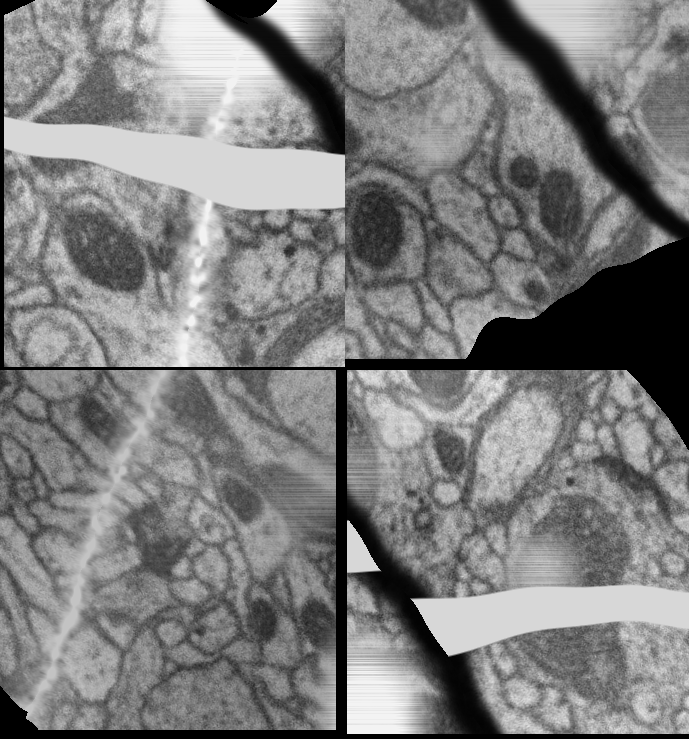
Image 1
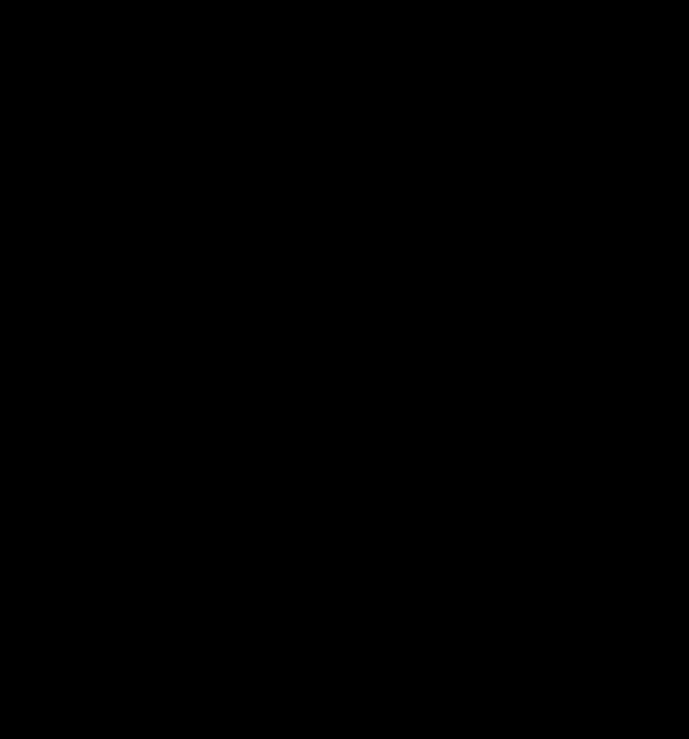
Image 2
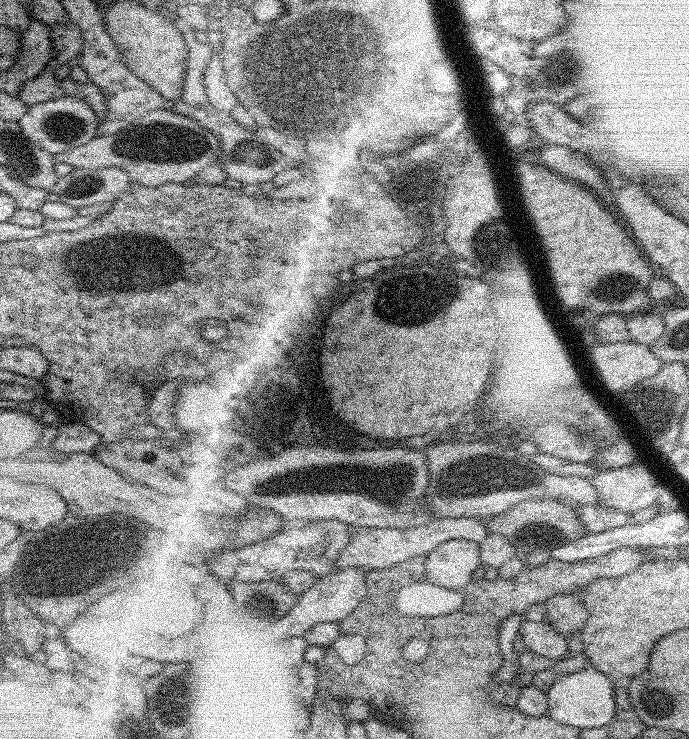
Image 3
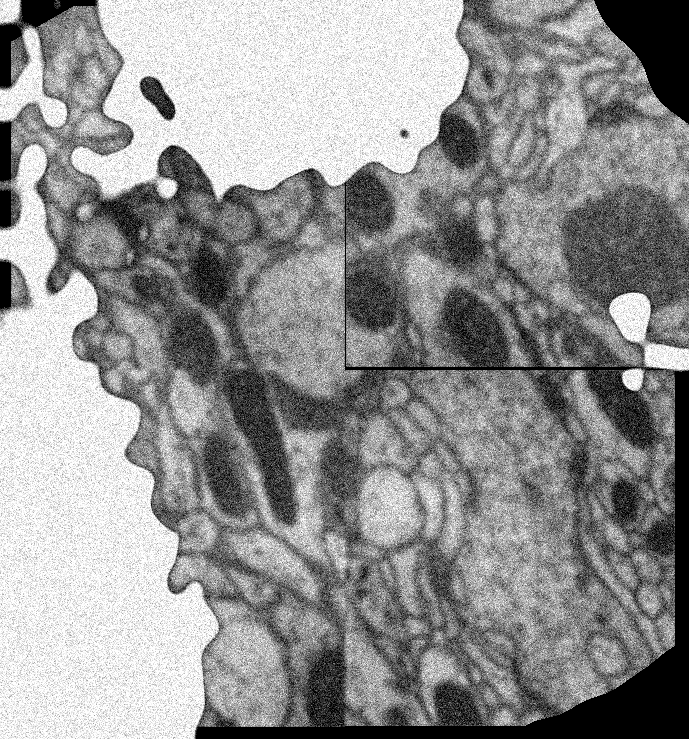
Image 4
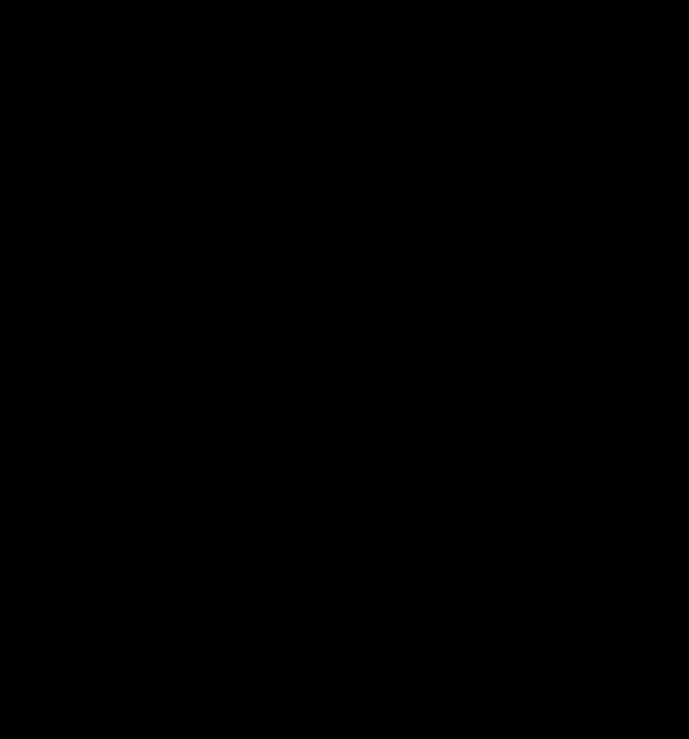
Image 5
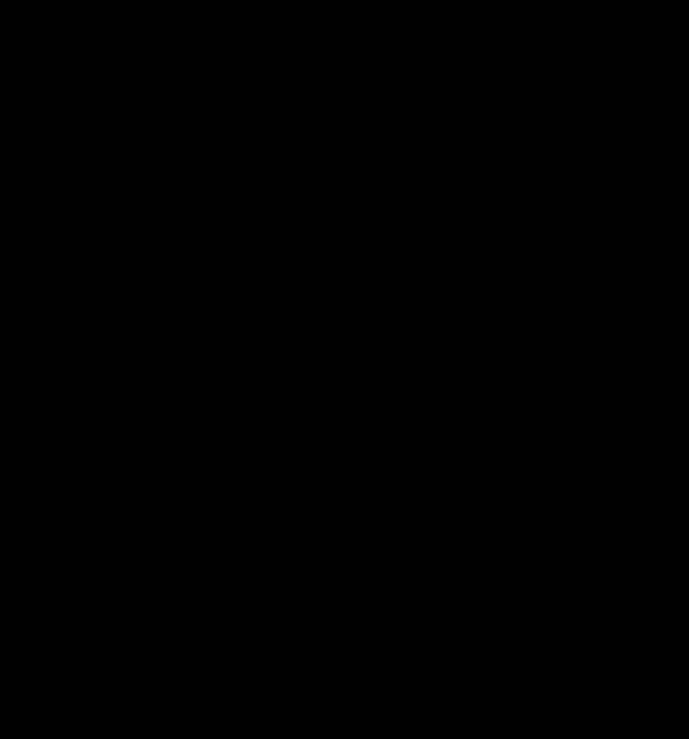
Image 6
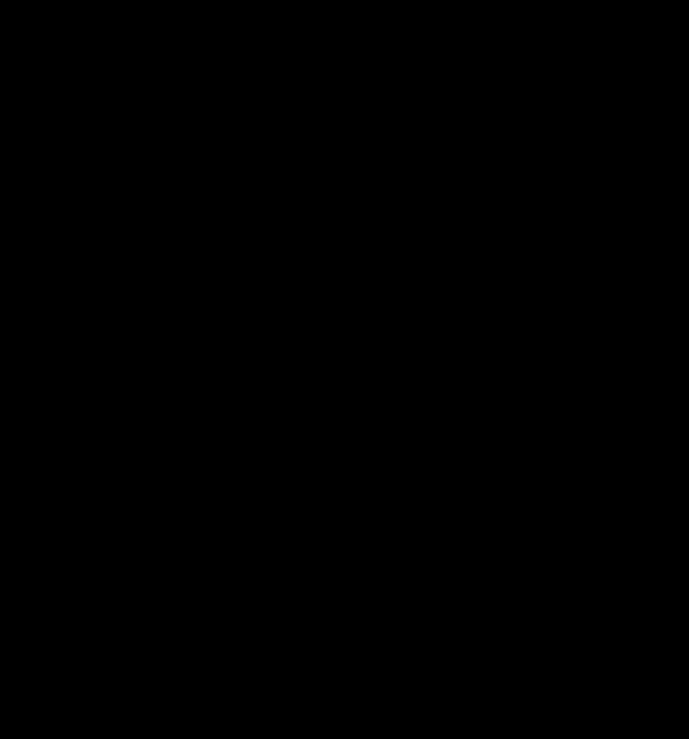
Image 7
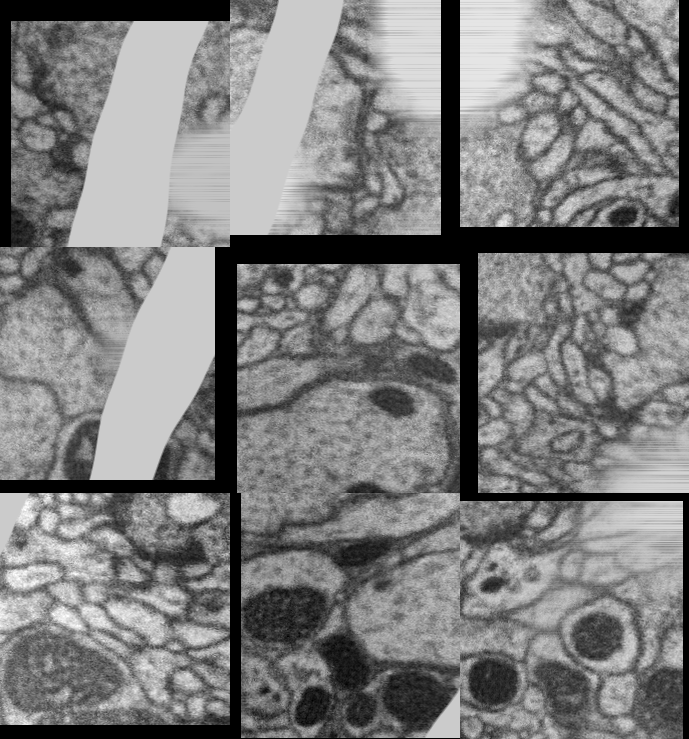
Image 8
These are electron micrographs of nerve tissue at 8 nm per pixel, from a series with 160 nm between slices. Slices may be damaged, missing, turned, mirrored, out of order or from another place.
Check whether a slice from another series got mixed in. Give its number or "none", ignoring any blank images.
none

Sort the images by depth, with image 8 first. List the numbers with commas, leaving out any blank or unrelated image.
8, 4, 3, 1

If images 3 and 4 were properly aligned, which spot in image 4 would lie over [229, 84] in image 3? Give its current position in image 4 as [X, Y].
[656, 332]

